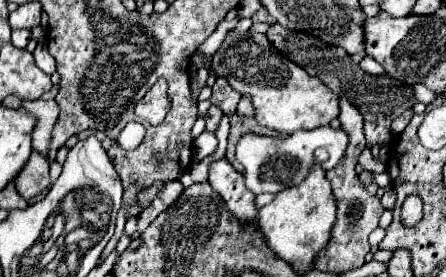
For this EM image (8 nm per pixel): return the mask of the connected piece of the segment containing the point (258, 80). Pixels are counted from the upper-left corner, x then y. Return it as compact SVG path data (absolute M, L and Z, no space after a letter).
M247 31L235 37L227 33L221 47L213 53L211 63L215 75L225 77L241 97L251 99L259 125L291 135L297 129L315 129L329 125L331 119L339 117L339 99L327 85L317 81L317 77L307 75L301 67L297 67L281 53L267 49L269 39L265 33Z

